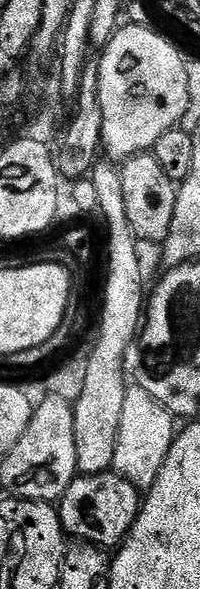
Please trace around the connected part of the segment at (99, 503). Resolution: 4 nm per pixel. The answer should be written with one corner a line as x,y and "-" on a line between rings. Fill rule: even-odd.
116,471
78,475
61,496
59,502
61,526
65,528
70,538
78,542
117,547
128,537
131,527
141,513
142,504
142,490

